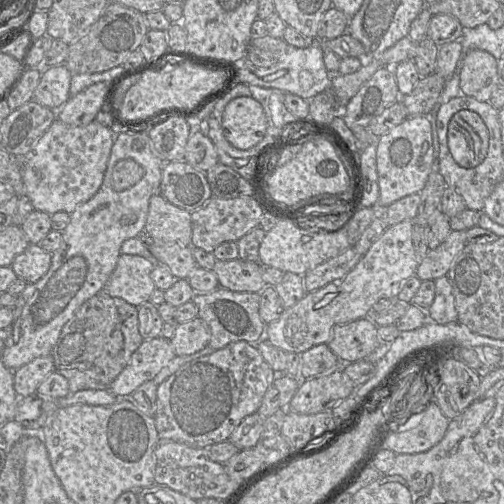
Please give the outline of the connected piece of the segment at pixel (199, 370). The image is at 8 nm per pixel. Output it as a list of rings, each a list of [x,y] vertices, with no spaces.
[[[236,341],[182,365],[157,386],[155,426],[160,439],[168,439],[193,448],[209,448],[226,441],[242,420],[258,411],[262,399],[277,373],[262,357],[256,344]]]

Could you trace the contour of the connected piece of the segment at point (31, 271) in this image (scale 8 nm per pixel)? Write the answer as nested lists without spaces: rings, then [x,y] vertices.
[[[38,244],[29,246],[15,257],[11,268],[18,278],[28,283],[34,283],[43,277],[51,265],[52,253],[44,250]]]

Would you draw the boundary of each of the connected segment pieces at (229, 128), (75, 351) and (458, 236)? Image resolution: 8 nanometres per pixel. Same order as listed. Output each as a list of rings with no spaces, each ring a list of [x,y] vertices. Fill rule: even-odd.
[[[252,96],[231,100],[222,114],[222,129],[226,140],[235,148],[247,150],[264,138],[267,117],[262,105]]]
[[[101,289],[86,300],[63,326],[51,355],[55,371],[68,380],[71,393],[109,389],[143,341],[139,332],[138,307]]]
[[[452,230],[444,242],[437,248],[429,250],[420,260],[416,276],[421,280],[436,280],[446,276],[453,261],[467,244],[467,232]]]

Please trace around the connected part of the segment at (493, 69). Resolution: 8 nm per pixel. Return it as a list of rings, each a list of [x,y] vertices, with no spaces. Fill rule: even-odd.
[[[474,49],[458,65],[461,94],[488,102],[499,88],[498,60],[490,53]]]

